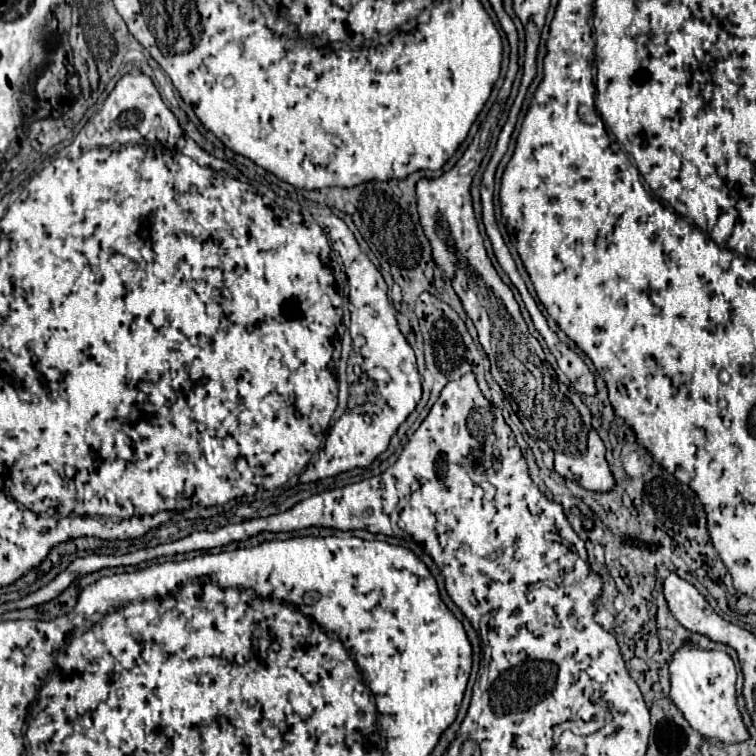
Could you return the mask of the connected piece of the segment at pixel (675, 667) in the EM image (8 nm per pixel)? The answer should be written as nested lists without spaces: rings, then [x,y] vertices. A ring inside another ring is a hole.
[[[684,644],[672,654],[668,670],[670,698],[700,736],[724,744],[740,744],[750,738],[736,704],[736,666],[724,650],[702,650]]]

